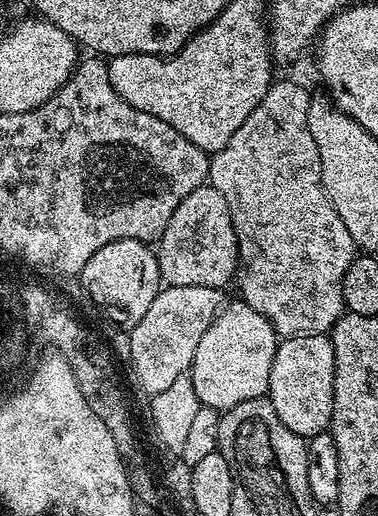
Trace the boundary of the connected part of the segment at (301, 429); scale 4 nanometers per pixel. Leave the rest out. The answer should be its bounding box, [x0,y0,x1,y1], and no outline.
[266,335,335,437]

